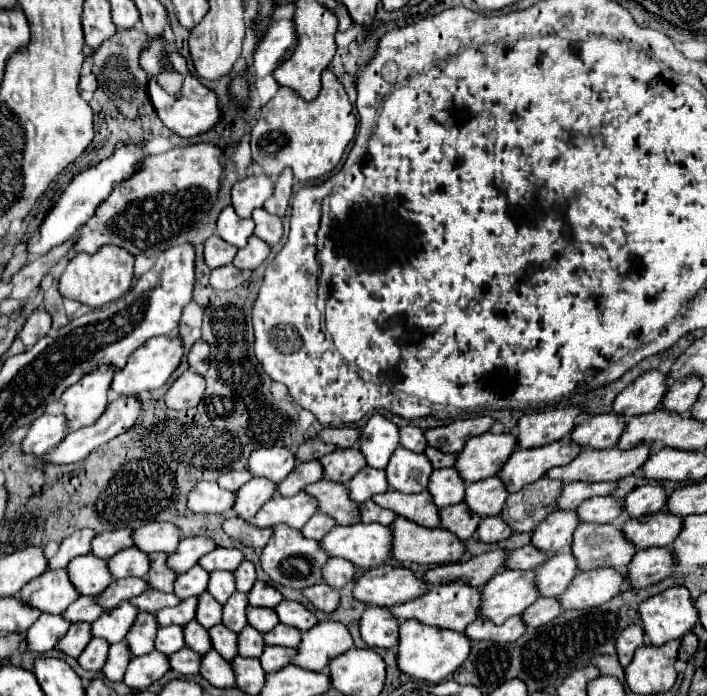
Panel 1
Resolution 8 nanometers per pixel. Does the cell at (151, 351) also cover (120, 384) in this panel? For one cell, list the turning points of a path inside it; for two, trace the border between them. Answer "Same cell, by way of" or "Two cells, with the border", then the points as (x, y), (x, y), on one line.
Same cell, by way of (136, 370)

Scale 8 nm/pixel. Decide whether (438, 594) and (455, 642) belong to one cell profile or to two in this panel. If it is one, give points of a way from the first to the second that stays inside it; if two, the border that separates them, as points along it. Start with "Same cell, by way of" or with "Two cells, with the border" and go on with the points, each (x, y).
Two cells, with the border (400, 622), (407, 619), (417, 619), (418, 622), (425, 623), (425, 625), (465, 632)

